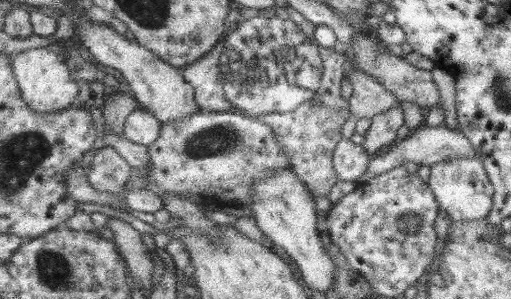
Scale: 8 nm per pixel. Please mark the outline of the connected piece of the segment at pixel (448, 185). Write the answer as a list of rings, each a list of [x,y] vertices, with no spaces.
[[[450,158],[430,167],[429,187],[438,203],[438,210],[447,212],[452,222],[477,220],[491,210],[494,189],[481,158]]]

